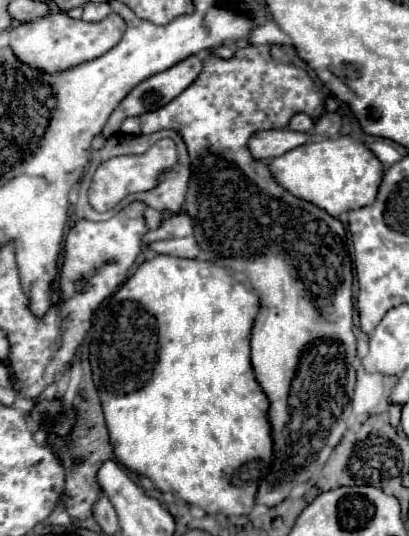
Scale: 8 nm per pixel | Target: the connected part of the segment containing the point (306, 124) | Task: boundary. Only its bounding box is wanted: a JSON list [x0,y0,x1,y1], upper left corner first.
[290,114,314,132]

